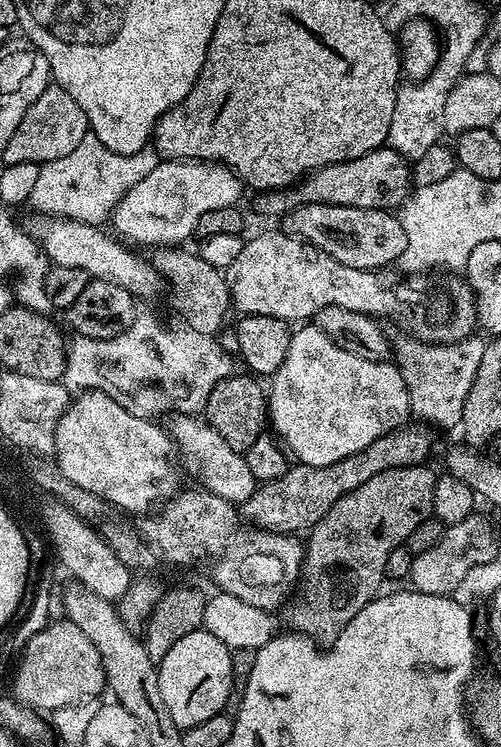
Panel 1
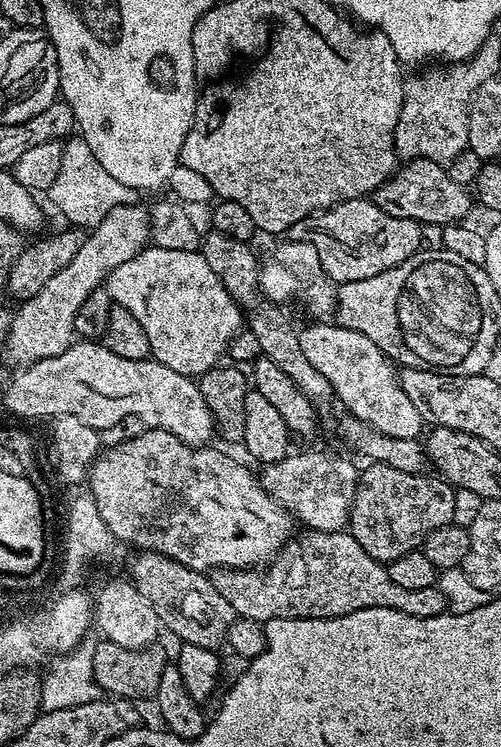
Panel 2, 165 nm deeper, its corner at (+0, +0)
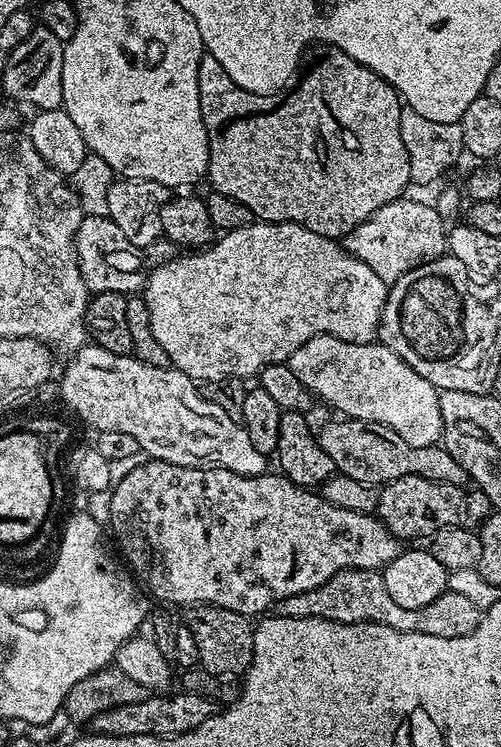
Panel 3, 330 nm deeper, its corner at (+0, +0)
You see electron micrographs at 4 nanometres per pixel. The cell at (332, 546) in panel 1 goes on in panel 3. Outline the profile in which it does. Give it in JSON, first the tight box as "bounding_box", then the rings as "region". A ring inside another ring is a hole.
{"bounding_box":[376,476,466,542],"region":[[[407,476],[391,480],[379,489],[376,502],[378,519],[385,524],[401,542],[416,542],[419,536],[431,538],[438,530],[461,523],[464,515],[466,492],[461,485],[434,482],[421,476]]]}

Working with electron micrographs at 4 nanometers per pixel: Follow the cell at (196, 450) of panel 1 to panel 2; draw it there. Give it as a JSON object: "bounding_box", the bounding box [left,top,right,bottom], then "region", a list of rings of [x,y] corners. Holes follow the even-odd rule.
{"bounding_box":[258,452,360,532],"region":[[[296,452],[273,464],[263,465],[258,479],[260,485],[268,491],[275,500],[279,500],[293,518],[300,520],[314,532],[343,532],[348,526],[348,515],[354,502],[356,483],[360,480],[360,472],[344,456],[331,456],[328,452]]]}

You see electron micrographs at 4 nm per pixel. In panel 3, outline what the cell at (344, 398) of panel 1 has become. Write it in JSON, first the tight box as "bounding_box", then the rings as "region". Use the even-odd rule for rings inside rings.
{"bounding_box":[286,336,444,446],"region":[[[315,336],[298,346],[286,363],[313,397],[320,399],[321,396],[340,411],[337,413],[353,420],[390,426],[410,446],[441,443],[444,426],[439,409],[440,392],[418,370],[410,370],[386,345],[355,344],[337,336]]]}

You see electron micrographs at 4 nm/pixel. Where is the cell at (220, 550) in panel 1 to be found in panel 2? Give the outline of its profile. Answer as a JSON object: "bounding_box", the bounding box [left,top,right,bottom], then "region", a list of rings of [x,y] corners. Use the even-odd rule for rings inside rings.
{"bounding_box":[211,530,446,620],"region":[[[304,530],[264,567],[218,568],[211,573],[212,585],[230,602],[239,619],[321,620],[354,614],[363,608],[393,608],[418,618],[441,615],[446,605],[436,586],[426,590],[406,590],[390,579],[387,567],[370,558],[351,532],[314,532]]]}

